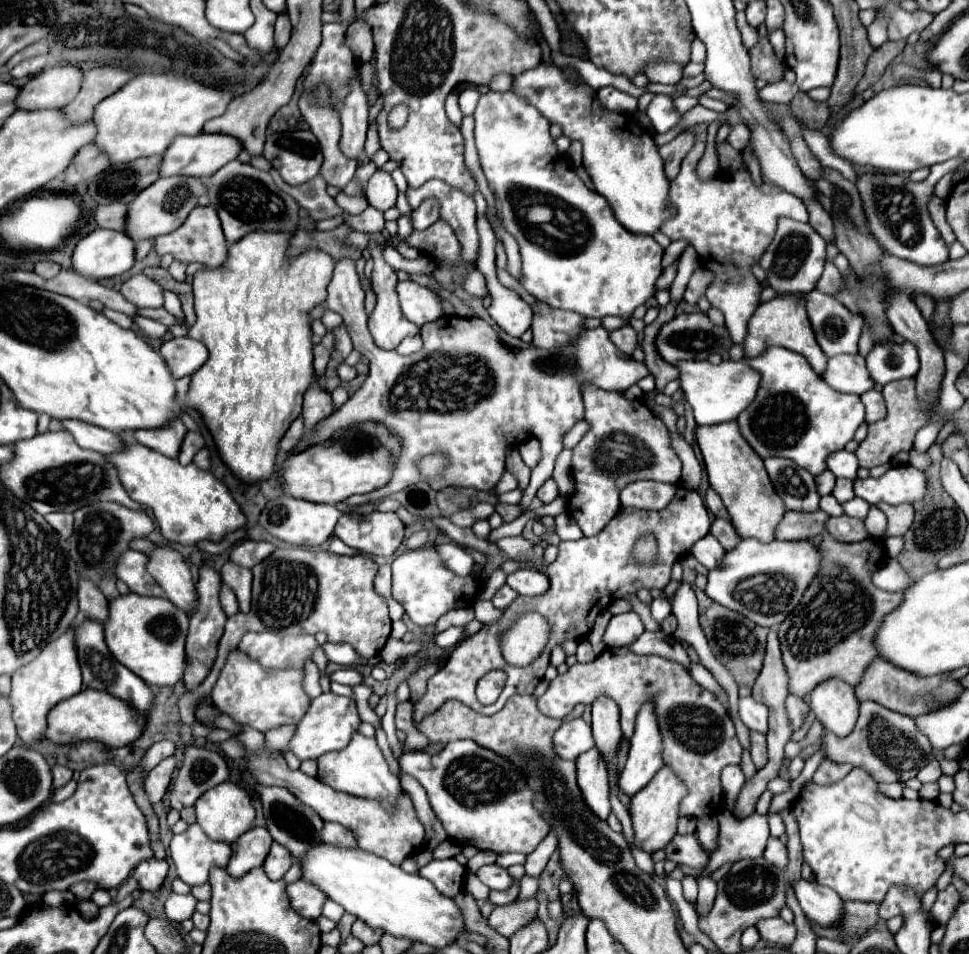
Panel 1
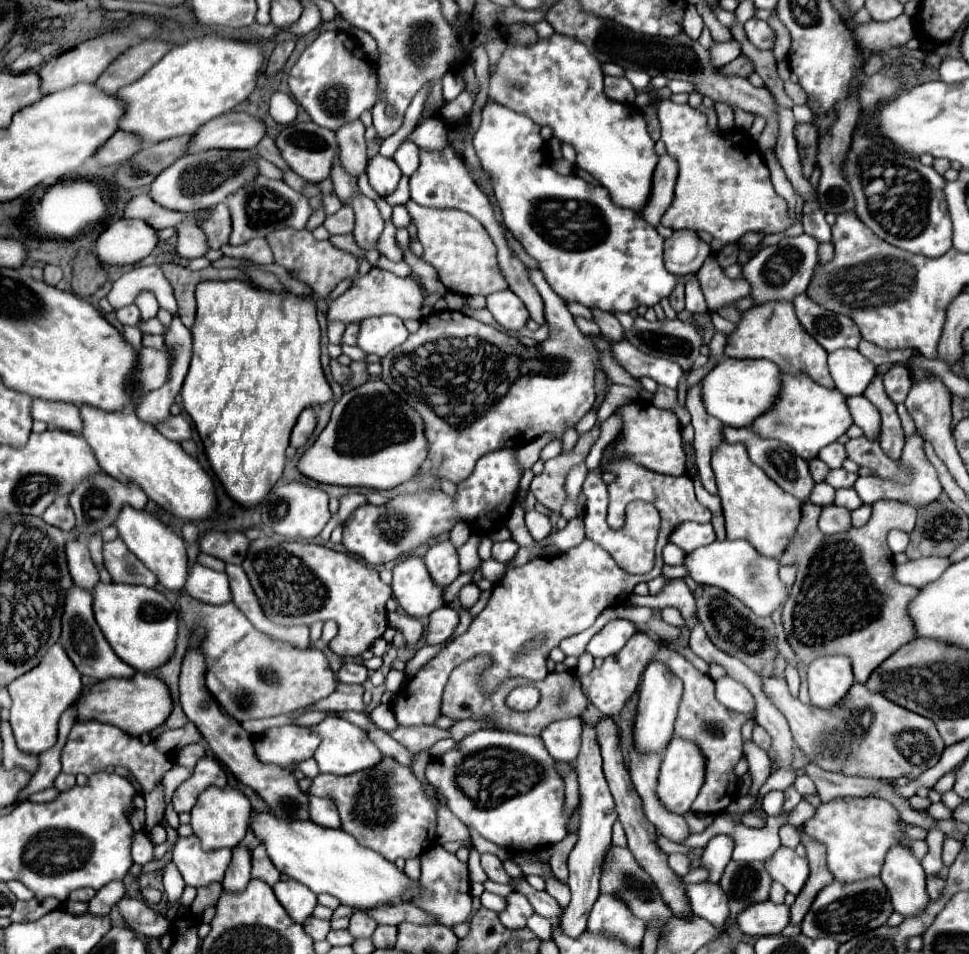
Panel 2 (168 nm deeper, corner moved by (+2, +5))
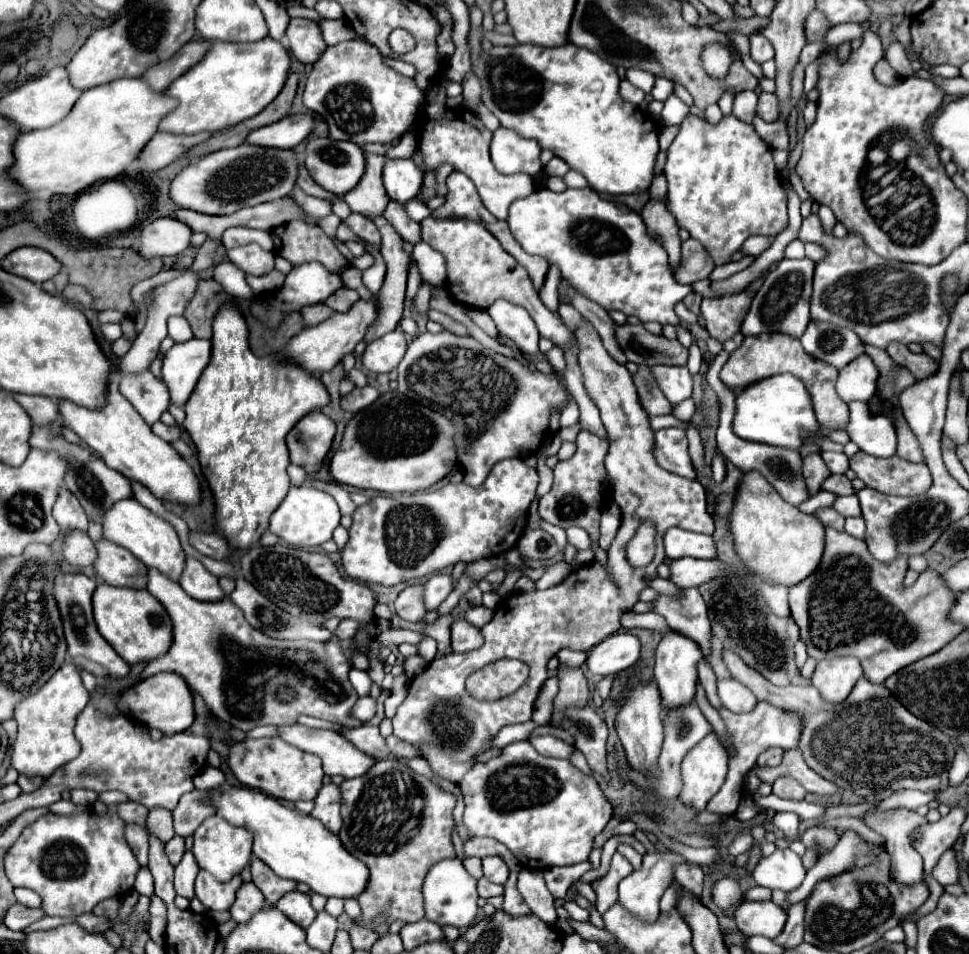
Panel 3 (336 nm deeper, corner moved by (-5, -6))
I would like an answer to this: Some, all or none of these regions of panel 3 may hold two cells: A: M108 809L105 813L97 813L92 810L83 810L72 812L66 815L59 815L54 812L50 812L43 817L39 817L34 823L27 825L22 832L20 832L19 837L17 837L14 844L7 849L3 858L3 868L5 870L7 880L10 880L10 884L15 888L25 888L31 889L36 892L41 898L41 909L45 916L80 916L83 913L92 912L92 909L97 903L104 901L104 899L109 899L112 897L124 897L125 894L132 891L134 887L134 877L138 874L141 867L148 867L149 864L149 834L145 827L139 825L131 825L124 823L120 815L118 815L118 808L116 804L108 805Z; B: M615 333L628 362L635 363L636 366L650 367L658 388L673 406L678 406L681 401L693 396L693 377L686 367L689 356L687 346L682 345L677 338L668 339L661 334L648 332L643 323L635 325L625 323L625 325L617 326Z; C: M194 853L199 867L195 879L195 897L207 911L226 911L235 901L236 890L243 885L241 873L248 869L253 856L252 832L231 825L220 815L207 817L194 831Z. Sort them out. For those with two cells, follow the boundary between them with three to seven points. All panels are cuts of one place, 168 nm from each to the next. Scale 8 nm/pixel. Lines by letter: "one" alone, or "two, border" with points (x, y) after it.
A: two, border (127, 824), (124, 830), (125, 840), (135, 860), (141, 866)
B: two, border (685, 366), (655, 364), (651, 368)
C: two, border (199, 869), (204, 868), (222, 881), (228, 880), (235, 873), (240, 874)

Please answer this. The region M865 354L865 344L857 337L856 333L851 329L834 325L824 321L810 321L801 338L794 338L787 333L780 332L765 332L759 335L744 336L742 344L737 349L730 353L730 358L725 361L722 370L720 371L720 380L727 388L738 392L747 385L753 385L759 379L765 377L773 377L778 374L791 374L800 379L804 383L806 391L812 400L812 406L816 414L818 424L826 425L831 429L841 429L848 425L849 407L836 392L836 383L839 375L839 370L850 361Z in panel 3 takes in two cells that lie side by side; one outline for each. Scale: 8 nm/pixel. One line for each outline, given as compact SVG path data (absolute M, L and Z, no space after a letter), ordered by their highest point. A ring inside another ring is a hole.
M810 321L799 341L806 353L838 370L865 354L865 344L854 331L830 322Z
M765 332L759 335L744 336L742 344L740 344L737 349L730 353L730 358L725 361L722 370L720 371L720 380L723 385L727 385L727 388L733 389L733 391L738 392L743 387L747 385L753 385L759 379L765 377L773 377L773 375L778 374L791 374L794 377L800 379L804 383L806 391L810 395L812 400L812 406L816 414L816 420L818 424L826 425L826 427L831 427L831 429L841 429L848 425L849 420L849 407L841 397L836 392L836 383L839 375L839 370L835 369L833 365L821 361L821 359L816 359L810 353L802 348L801 341L799 338L794 338L789 336L787 333L780 332Z

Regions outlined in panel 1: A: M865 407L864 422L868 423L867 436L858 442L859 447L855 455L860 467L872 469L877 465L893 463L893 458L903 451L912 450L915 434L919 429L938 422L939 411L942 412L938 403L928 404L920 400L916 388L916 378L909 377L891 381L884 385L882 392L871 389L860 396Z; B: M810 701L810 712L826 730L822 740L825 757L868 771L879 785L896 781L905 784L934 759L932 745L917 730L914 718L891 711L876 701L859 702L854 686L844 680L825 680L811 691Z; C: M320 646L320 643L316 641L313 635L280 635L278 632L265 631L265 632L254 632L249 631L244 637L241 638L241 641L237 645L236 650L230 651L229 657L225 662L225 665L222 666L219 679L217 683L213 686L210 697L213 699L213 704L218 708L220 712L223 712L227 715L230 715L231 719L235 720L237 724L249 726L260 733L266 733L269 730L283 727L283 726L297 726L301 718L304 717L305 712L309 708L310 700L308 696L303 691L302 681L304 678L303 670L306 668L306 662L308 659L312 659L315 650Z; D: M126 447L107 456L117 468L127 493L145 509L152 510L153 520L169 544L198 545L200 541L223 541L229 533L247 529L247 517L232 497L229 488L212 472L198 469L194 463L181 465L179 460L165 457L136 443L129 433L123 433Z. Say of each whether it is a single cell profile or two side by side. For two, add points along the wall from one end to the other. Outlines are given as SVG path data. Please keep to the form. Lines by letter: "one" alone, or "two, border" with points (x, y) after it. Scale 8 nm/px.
A: two, border (882, 392), (886, 414), (882, 418), (868, 424)
B: two, border (860, 702), (854, 726), (848, 734), (842, 737), (829, 730), (826, 731)
C: two, border (235, 650), (247, 654), (266, 669), (291, 667), (302, 671)
D: one

